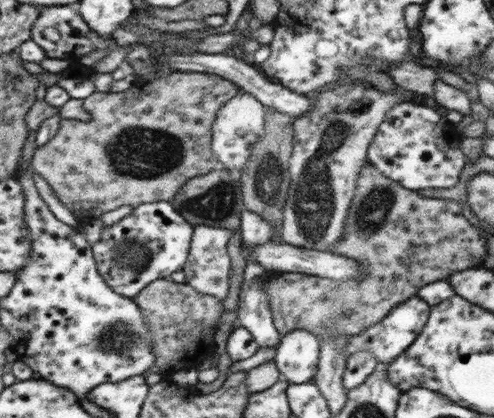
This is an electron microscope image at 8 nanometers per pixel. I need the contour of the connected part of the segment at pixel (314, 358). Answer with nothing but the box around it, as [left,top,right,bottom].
[272,330,320,384]

